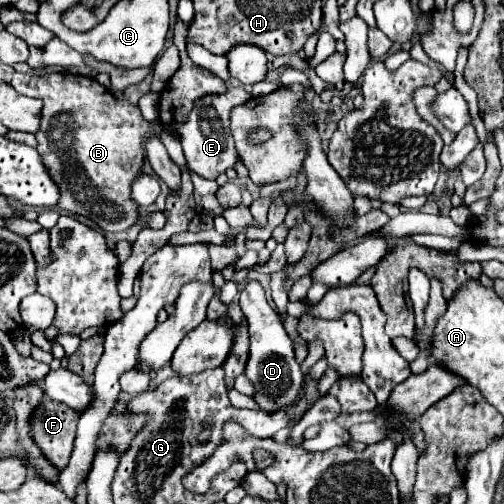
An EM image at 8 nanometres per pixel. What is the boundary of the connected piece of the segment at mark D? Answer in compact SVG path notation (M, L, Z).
M250 281L244 287L244 291L240 293L240 307L248 319L248 331L250 331L250 359L246 365L246 377L256 387L256 403L264 411L274 413L286 407L296 397L302 385L302 371L294 359L294 347L282 327L280 315L268 305L264 289L258 281Z

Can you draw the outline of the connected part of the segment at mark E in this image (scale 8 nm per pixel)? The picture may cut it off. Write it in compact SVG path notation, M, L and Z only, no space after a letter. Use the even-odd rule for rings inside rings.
M236 87L236 89L228 89L220 97L202 97L202 101L198 101L198 105L194 107L194 113L190 113L180 133L182 149L190 171L200 175L202 179L216 179L220 173L234 167L234 163L238 161L238 153L228 127L230 111L236 105L244 105L248 99L250 99L250 93L246 93L242 87Z

